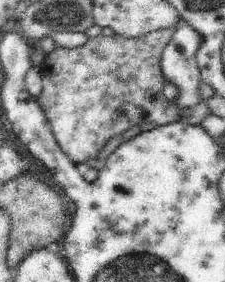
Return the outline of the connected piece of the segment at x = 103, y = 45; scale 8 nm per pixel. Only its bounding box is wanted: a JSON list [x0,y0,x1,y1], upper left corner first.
[39,19,184,168]

